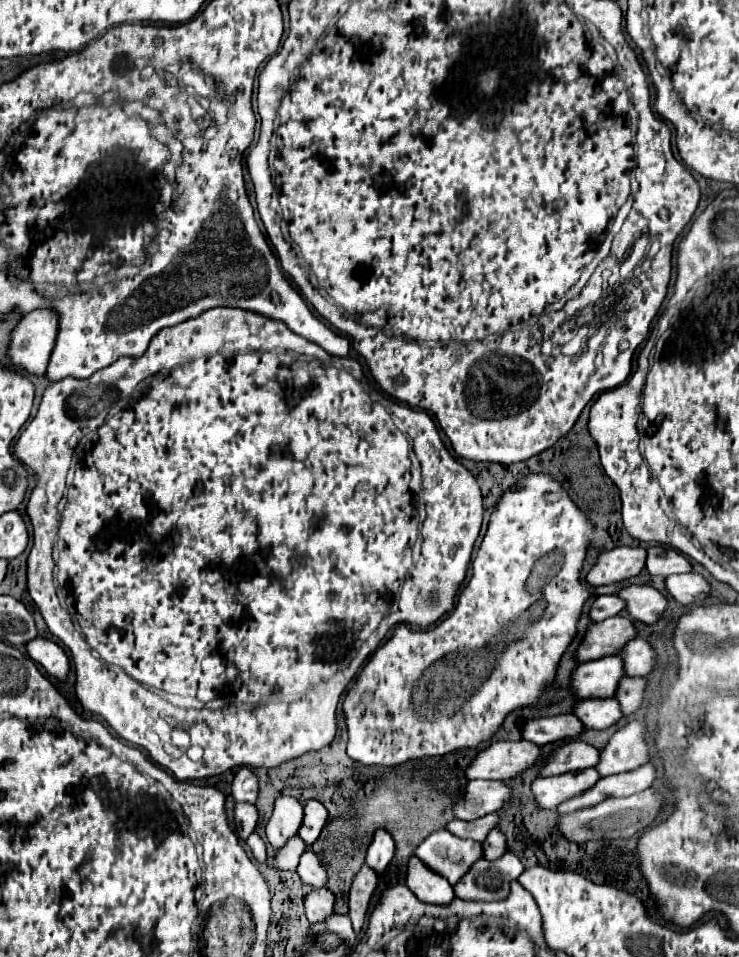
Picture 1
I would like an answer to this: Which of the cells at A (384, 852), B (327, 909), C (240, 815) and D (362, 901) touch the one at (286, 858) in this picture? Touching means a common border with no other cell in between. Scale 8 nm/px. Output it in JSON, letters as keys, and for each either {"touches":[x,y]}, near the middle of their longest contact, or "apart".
{"A":"apart","B":"apart","C":"apart","D":"apart"}

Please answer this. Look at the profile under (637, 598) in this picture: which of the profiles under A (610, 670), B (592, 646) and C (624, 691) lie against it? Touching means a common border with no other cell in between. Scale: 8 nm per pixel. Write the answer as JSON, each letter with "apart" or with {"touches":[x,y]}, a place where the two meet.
{"A":"apart","B":{"touches":[630,618]},"C":"apart"}

